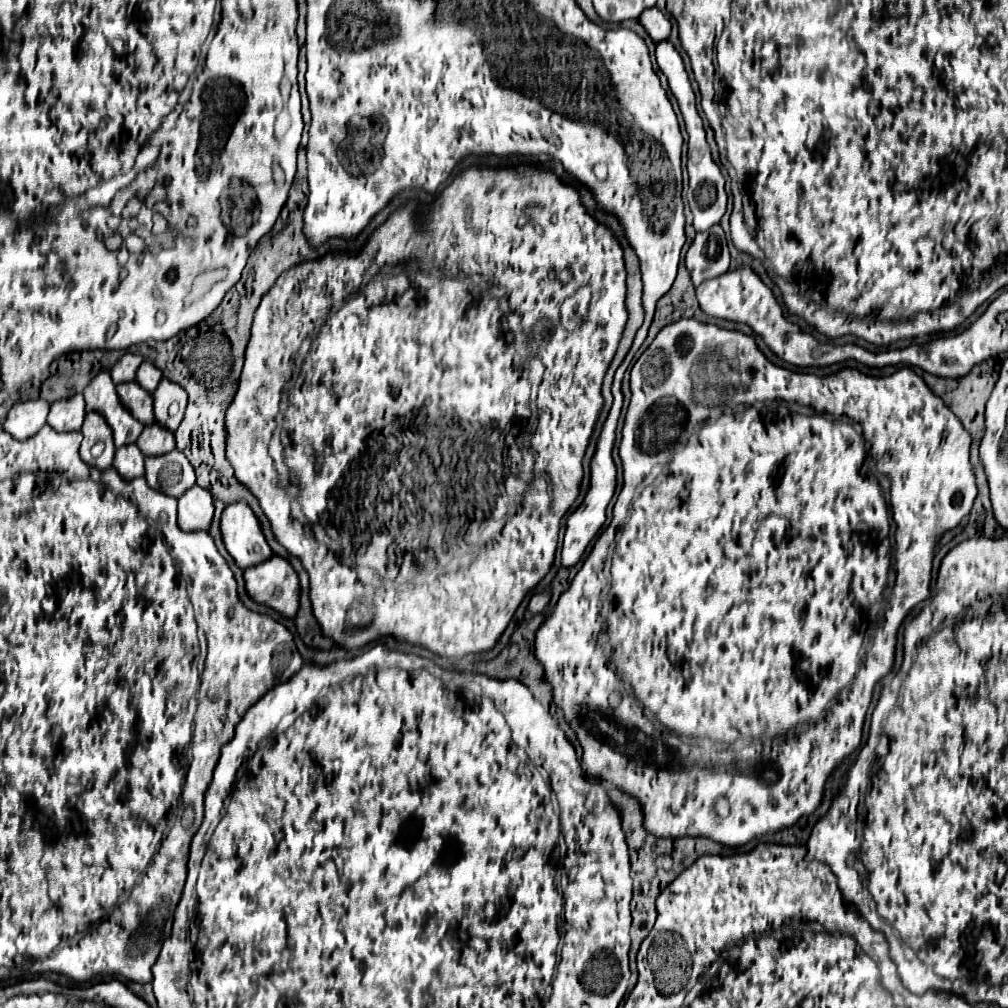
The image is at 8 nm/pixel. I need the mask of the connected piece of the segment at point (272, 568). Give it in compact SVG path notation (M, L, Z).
M273 556L245 570L245 588L255 602L293 618L299 610L299 578L287 558Z

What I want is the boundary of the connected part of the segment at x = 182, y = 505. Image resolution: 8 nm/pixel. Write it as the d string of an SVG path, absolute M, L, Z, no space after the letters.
M201 486L189 488L189 492L185 492L185 496L179 498L179 526L185 532L209 530L213 512L213 496L201 490Z

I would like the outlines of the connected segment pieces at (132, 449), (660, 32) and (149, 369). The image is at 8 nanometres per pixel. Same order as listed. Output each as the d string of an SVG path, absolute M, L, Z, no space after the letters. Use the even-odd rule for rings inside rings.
M127 444L125 448L117 448L113 468L119 472L121 478L133 480L137 476L143 476L143 452L137 448L137 444Z
M657 6L645 10L639 20L647 28L647 32L651 34L651 38L655 42L665 40L669 36L669 32L671 32L671 20L669 20L669 16L663 10L659 10Z
M145 360L141 364L141 368L137 370L137 384L141 384L141 388L145 388L151 394L157 388L157 384L161 382L161 376L163 376L161 370L153 362Z

